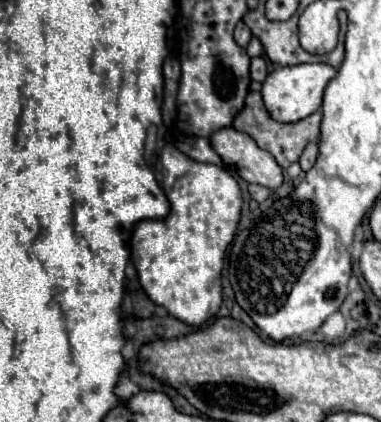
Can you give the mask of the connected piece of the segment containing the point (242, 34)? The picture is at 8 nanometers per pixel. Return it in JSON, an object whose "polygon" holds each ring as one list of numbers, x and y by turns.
{"polygon":[[240,21,238,25,236,25,236,31,234,31,234,39,238,41,238,45,242,45,242,47,246,47,248,45,248,41,250,41,250,37,252,37,252,33,250,33,250,29]]}

